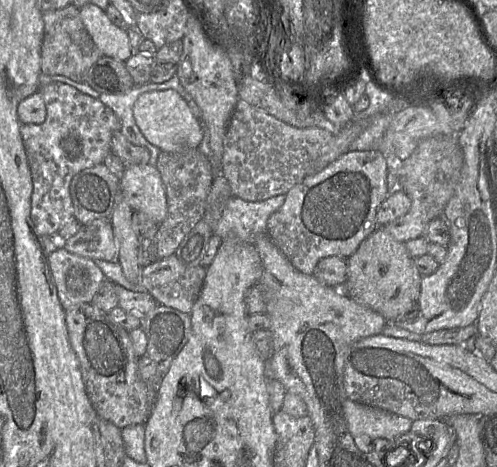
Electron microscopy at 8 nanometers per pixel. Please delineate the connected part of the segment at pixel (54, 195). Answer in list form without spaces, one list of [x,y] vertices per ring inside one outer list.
[[[51,82],[42,85],[37,92],[43,96],[46,118],[39,124],[21,123],[20,134],[33,182],[30,218],[38,234],[51,236],[75,220],[69,191],[73,176],[103,163],[111,152],[112,135],[121,129],[121,123],[112,109],[98,98],[84,94],[71,85]]]

